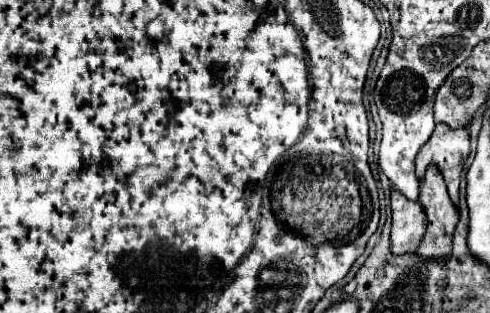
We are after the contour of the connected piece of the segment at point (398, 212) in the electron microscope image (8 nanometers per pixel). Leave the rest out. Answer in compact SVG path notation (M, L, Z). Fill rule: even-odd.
M394 189L390 195L390 209L392 209L392 233L390 233L392 255L416 253L426 231L426 219L420 203L408 201L400 191Z

